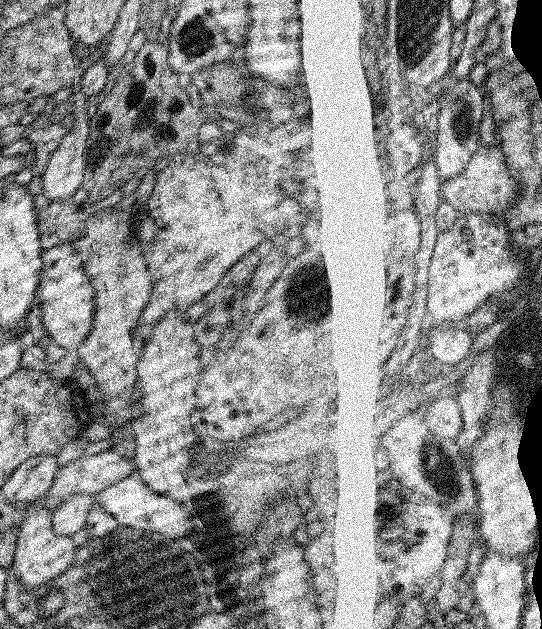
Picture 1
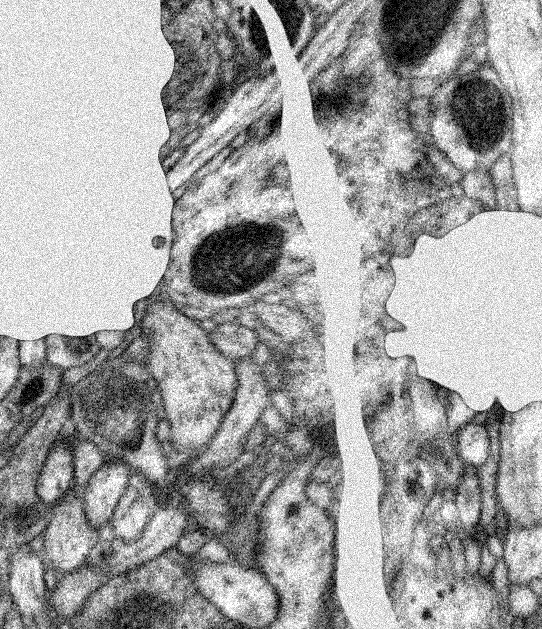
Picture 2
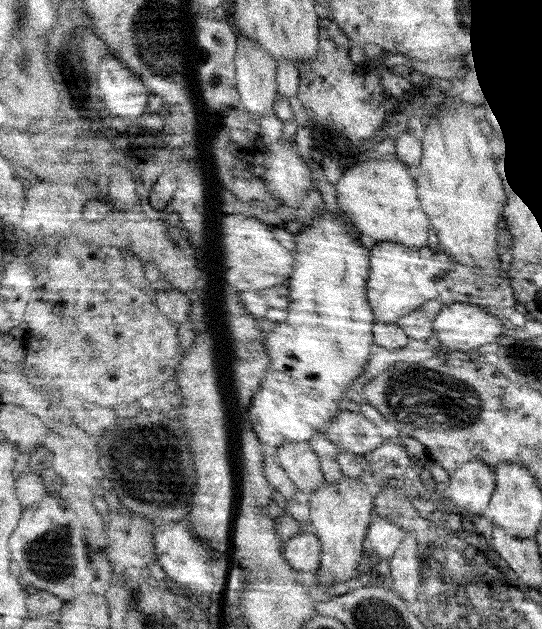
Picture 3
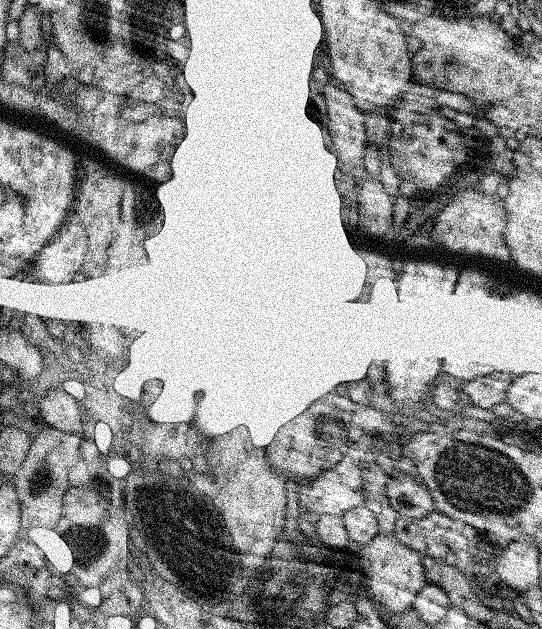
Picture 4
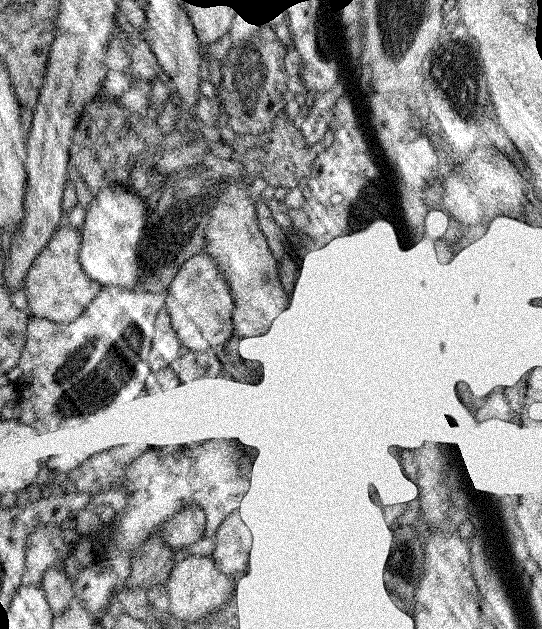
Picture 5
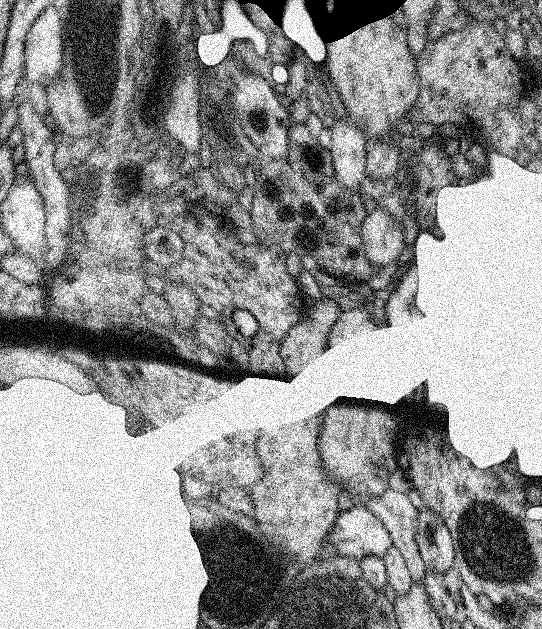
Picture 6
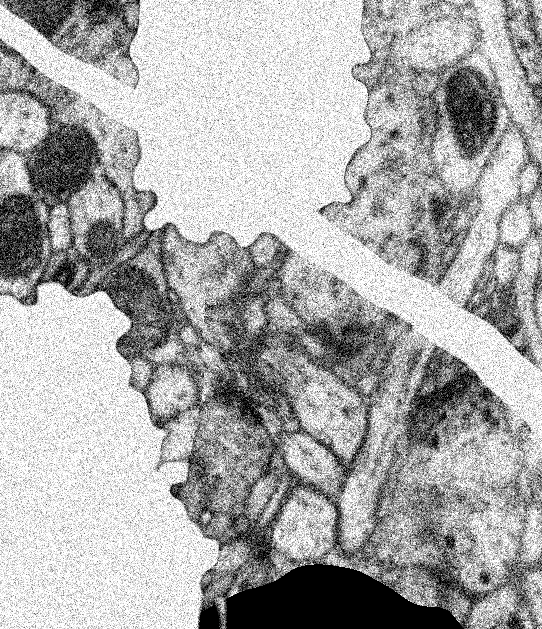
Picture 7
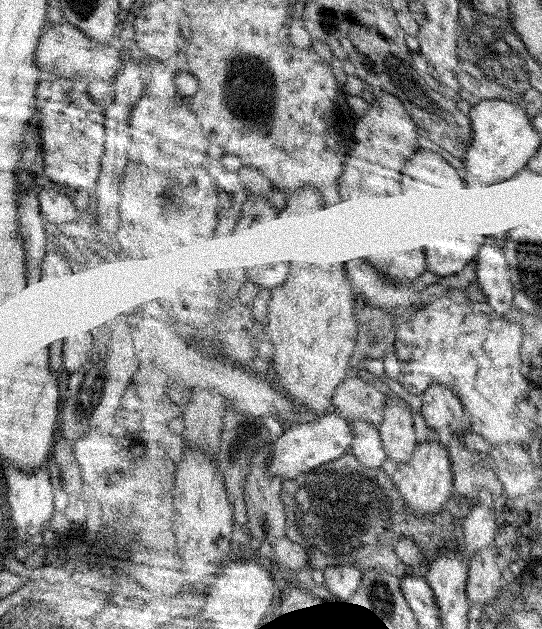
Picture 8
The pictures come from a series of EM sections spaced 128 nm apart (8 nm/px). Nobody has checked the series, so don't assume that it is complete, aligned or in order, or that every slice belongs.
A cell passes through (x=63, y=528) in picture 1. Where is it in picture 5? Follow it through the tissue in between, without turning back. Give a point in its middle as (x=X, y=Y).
(x=237, y=538)

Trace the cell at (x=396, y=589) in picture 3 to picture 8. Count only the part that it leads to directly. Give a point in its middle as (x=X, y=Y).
(x=482, y=583)

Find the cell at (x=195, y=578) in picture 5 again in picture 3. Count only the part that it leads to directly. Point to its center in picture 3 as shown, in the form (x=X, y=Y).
(x=341, y=511)

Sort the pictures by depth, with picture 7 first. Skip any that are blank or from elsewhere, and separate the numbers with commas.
7, 2, 5, 8, 1, 6, 4, 3

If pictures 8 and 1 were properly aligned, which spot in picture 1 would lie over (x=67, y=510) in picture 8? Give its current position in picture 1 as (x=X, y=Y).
(x=460, y=582)

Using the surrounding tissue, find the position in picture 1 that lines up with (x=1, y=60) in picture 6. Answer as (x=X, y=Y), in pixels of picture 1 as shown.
(x=491, y=20)

